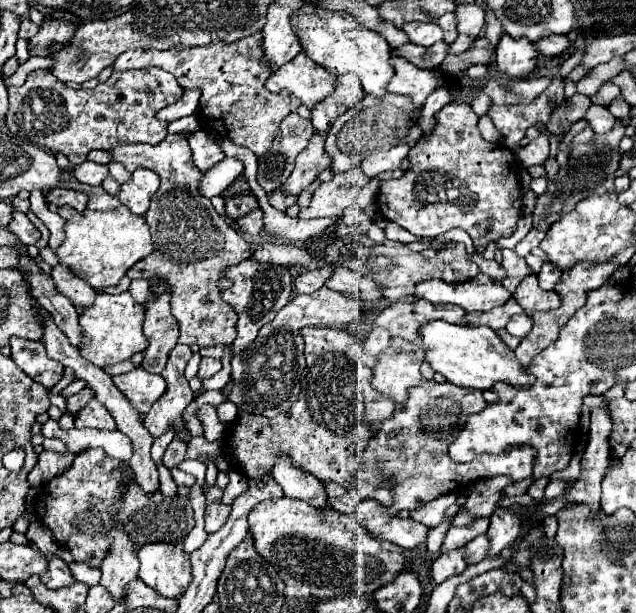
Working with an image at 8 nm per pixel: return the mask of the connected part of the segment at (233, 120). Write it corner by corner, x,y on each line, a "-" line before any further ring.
262,32
242,38
234,44
212,42
210,46
194,48
172,48
172,50
128,50
120,54
114,62
114,70
132,70
158,66
170,72
182,88
200,88
200,126
206,132
218,136
228,136
234,144
250,148
256,156
262,156
270,150
272,140
278,134
278,124
290,112
296,112
300,101
288,91
280,94
268,92
264,82
270,72
262,62

